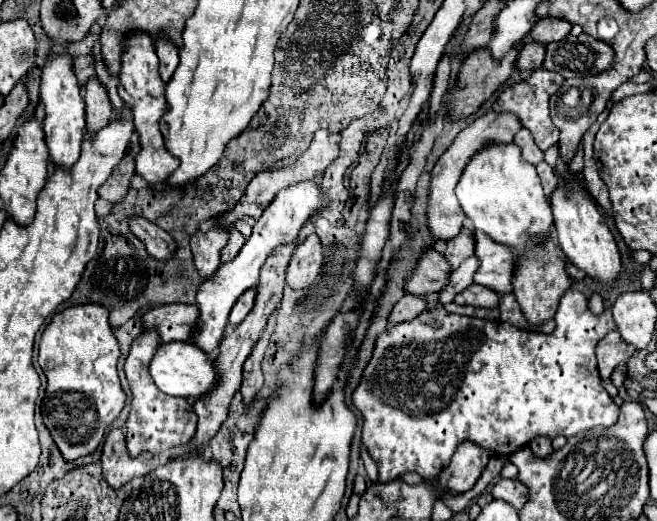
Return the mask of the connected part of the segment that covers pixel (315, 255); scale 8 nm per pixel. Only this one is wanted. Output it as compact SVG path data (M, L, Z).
M316 233L308 235L304 243L294 249L294 255L286 267L286 283L292 289L306 289L314 283L322 267L322 245Z

